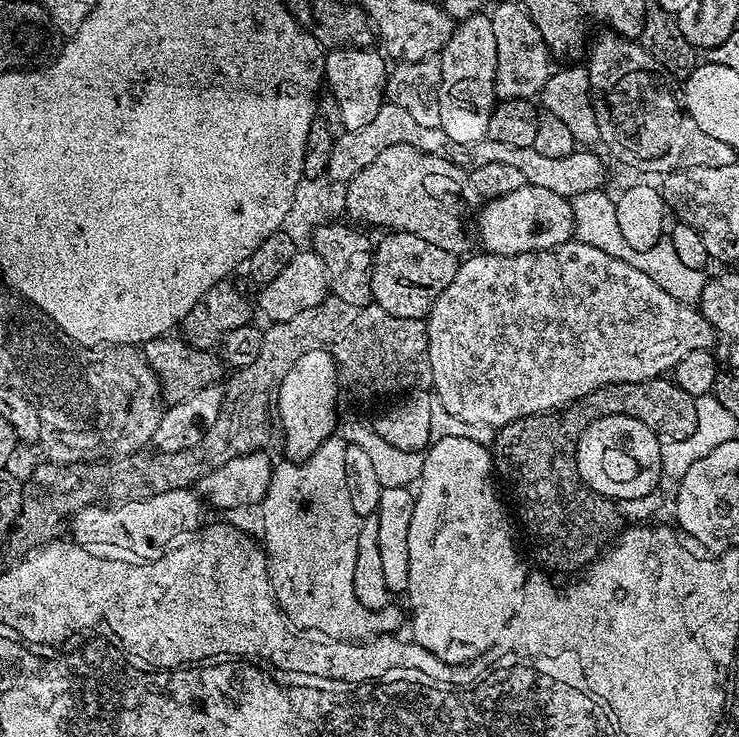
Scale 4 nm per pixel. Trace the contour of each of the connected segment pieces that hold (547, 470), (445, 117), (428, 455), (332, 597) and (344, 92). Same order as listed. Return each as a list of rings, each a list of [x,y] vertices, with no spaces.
[[[657,378],[643,380],[637,384],[618,382],[607,384],[598,390],[590,390],[590,394],[567,404],[565,408],[554,412],[539,412],[526,417],[525,420],[505,424],[495,433],[496,441],[491,441],[490,451],[495,475],[503,483],[504,480],[508,483],[508,492],[516,503],[516,512],[520,515],[541,562],[545,564],[545,569],[557,568],[560,572],[579,573],[587,569],[592,561],[615,541],[618,534],[618,510],[615,503],[607,496],[600,496],[594,490],[585,488],[580,481],[576,465],[576,443],[582,430],[586,430],[590,422],[603,416],[633,416],[638,418],[638,422],[650,426],[650,430],[657,436],[677,440],[684,440],[690,434],[694,434],[694,426],[698,422],[696,397],[686,394],[686,390],[682,390],[671,379]]]
[[[477,14],[459,21],[453,27],[450,42],[438,54],[442,74],[438,86],[438,118],[440,128],[454,142],[473,144],[485,139],[490,114],[496,107],[496,59],[494,26],[491,15]]]
[[[459,434],[433,439],[423,453],[408,539],[410,582],[406,599],[410,609],[410,628],[412,624],[410,636],[415,643],[421,644],[430,650],[430,654],[447,664],[470,664],[476,657],[495,649],[492,647],[502,640],[506,629],[520,611],[526,579],[524,564],[512,541],[508,512],[502,505],[496,504],[497,493],[485,492],[482,485],[476,484],[475,474],[466,470],[466,444],[464,448],[463,438]]]
[[[333,434],[328,440],[322,442],[320,446],[308,458],[299,462],[295,460],[285,459],[284,464],[277,463],[272,469],[272,477],[270,478],[270,486],[266,490],[262,501],[262,509],[264,508],[264,540],[262,536],[262,547],[264,553],[268,555],[268,573],[272,579],[272,587],[276,590],[276,601],[280,604],[280,609],[284,611],[284,615],[297,629],[307,630],[312,634],[319,634],[328,640],[342,640],[345,642],[363,642],[366,640],[374,640],[378,636],[390,636],[399,633],[400,627],[405,627],[406,612],[403,607],[395,608],[395,603],[389,603],[385,608],[372,611],[358,600],[354,590],[354,566],[358,549],[358,534],[362,517],[354,510],[354,505],[350,502],[350,490],[346,486],[346,450],[349,441],[343,440],[340,434]]]
[[[334,48],[324,57],[324,78],[330,95],[338,102],[338,111],[342,113],[342,122],[347,131],[362,130],[362,126],[370,126],[378,115],[378,110],[386,103],[386,89],[388,87],[389,65],[379,51],[372,52],[366,48]]]

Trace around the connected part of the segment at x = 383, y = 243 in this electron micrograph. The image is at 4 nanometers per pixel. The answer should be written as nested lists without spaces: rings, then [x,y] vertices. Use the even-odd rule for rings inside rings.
[[[389,231],[381,236],[372,253],[372,300],[394,318],[424,320],[442,290],[454,282],[458,257],[426,242],[426,238],[418,238],[418,234]]]

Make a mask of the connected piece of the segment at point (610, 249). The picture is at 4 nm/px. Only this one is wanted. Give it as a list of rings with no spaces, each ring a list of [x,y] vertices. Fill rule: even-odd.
[[[586,190],[586,194],[571,197],[574,226],[576,227],[575,239],[586,246],[606,250],[606,254],[610,254],[622,262],[630,262],[630,266],[650,274],[650,278],[654,278],[654,282],[658,282],[658,286],[662,286],[662,290],[666,290],[666,294],[670,294],[670,298],[678,298],[678,302],[683,304],[695,305],[704,289],[705,273],[681,263],[681,259],[677,257],[668,238],[664,238],[664,248],[656,248],[656,252],[634,250],[634,246],[630,246],[626,242],[626,238],[622,238],[622,229],[618,227],[616,205],[610,196],[608,200],[606,193],[607,191],[604,190]]]

